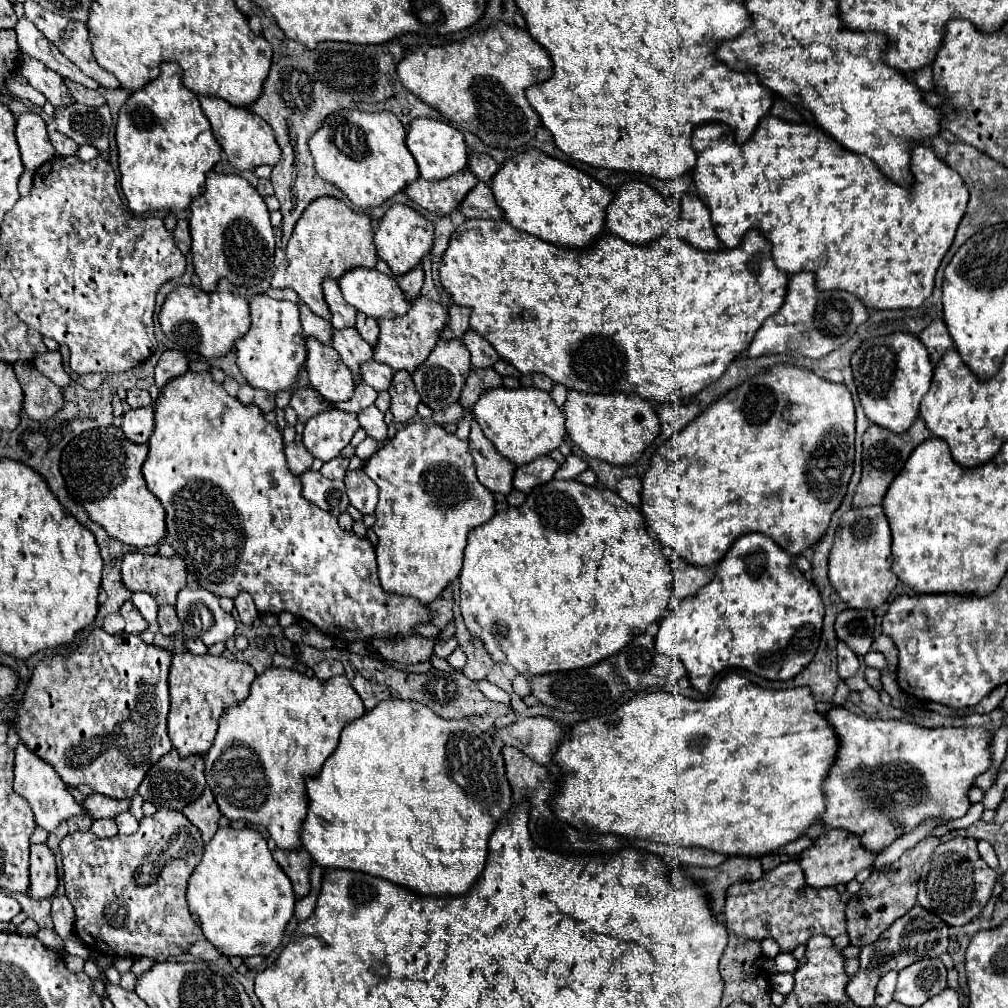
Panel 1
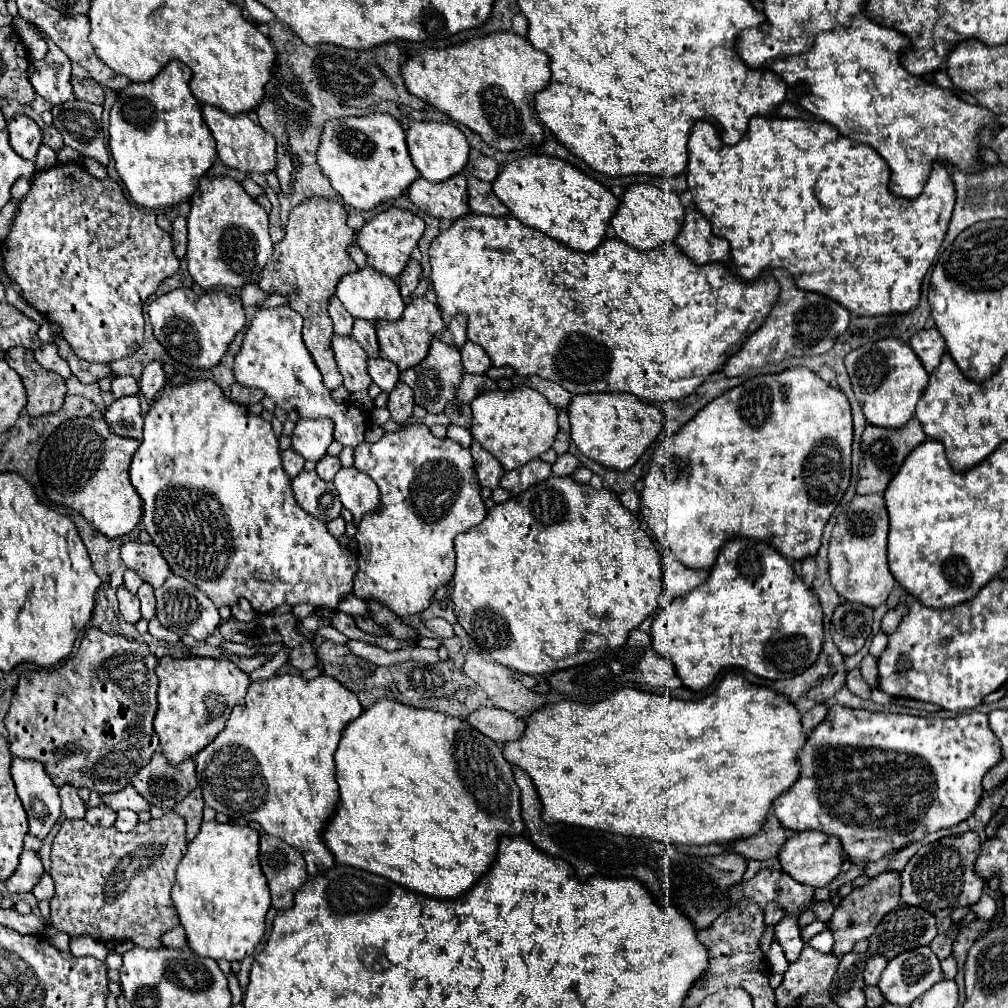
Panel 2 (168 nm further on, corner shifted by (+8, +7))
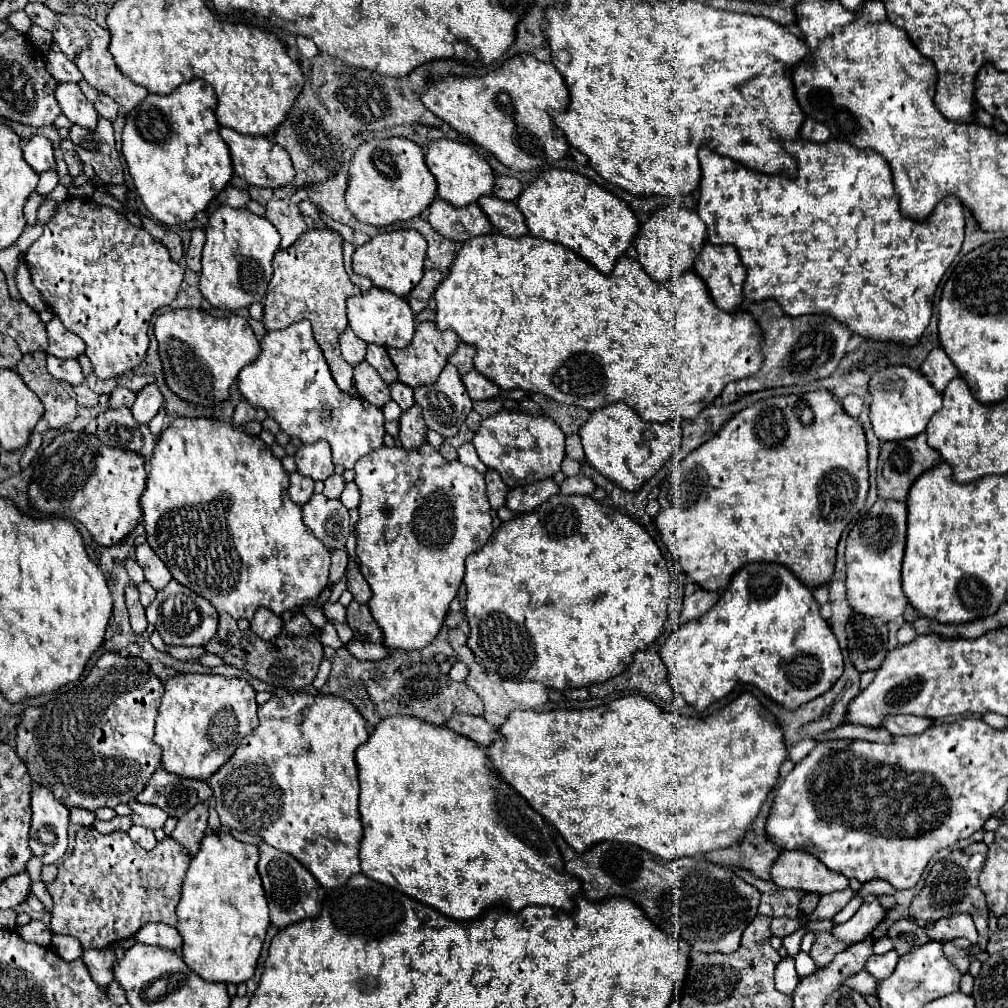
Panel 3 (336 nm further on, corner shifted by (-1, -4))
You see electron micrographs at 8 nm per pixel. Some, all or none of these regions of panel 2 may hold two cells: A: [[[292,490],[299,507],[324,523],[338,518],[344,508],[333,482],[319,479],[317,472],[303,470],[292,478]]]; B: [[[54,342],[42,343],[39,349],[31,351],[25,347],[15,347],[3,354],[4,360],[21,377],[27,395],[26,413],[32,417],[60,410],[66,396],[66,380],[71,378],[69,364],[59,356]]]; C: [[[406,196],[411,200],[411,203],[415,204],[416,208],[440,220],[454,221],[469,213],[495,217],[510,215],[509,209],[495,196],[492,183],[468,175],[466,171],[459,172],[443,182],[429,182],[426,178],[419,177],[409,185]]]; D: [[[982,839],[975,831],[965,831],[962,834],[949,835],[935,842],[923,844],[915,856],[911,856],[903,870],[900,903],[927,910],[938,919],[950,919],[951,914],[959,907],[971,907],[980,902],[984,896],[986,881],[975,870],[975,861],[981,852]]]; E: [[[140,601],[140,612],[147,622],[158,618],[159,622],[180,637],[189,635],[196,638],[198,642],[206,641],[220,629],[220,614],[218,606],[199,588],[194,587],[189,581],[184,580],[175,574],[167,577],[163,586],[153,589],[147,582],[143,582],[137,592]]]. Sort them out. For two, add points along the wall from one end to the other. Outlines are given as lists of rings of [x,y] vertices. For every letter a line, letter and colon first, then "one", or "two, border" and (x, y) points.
A: one
B: two, border (34, 351), (34, 359), (42, 367), (55, 371), (65, 380)
C: two, border (467, 174), (465, 176), (466, 193), (470, 212)
D: one
E: two, border (154, 589), (155, 603), (156, 617)

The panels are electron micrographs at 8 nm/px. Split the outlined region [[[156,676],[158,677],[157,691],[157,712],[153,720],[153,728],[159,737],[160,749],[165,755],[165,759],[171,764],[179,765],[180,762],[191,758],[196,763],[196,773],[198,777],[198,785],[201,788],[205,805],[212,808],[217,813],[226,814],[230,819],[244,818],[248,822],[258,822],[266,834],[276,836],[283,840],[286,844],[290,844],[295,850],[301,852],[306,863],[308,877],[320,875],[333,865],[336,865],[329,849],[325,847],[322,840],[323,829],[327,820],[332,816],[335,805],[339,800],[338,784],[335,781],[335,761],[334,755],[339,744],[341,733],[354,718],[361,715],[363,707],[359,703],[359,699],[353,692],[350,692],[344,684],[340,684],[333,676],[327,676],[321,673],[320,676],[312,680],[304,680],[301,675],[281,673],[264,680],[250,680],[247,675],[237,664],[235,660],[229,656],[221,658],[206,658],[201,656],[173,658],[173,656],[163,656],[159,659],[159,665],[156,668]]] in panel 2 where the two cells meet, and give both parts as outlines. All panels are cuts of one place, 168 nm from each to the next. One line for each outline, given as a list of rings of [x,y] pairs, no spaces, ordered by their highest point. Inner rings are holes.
[[[163,656],[159,659],[156,668],[158,677],[157,691],[157,712],[153,720],[153,728],[159,737],[160,749],[165,755],[165,759],[171,764],[179,765],[180,762],[191,758],[201,752],[205,746],[217,737],[219,732],[225,729],[227,720],[231,715],[233,707],[245,704],[247,687],[251,684],[250,677],[229,656],[221,658],[206,658],[201,656],[173,658],[173,656]]]
[[[281,673],[251,681],[244,701],[245,704],[233,707],[225,729],[194,756],[205,805],[230,819],[240,817],[258,822],[266,834],[280,838],[301,852],[309,878],[318,876],[336,865],[322,840],[325,824],[339,800],[334,755],[345,725],[360,716],[364,708],[344,684],[323,673],[312,680]]]

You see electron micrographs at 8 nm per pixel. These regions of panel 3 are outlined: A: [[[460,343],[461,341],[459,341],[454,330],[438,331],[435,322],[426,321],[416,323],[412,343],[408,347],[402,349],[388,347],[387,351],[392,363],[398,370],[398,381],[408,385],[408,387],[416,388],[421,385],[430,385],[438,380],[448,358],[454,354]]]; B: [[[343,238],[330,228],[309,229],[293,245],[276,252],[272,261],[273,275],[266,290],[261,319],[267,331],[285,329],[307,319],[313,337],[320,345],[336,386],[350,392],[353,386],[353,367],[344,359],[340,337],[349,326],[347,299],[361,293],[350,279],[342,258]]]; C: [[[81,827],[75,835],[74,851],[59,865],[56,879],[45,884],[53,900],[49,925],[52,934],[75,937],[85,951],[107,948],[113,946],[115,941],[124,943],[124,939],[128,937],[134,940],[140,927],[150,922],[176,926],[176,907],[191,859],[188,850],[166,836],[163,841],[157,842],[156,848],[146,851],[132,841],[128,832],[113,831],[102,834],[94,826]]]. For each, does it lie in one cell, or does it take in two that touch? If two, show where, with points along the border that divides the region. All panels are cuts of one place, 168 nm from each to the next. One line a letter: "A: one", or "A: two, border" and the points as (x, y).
A: one
B: one
C: one

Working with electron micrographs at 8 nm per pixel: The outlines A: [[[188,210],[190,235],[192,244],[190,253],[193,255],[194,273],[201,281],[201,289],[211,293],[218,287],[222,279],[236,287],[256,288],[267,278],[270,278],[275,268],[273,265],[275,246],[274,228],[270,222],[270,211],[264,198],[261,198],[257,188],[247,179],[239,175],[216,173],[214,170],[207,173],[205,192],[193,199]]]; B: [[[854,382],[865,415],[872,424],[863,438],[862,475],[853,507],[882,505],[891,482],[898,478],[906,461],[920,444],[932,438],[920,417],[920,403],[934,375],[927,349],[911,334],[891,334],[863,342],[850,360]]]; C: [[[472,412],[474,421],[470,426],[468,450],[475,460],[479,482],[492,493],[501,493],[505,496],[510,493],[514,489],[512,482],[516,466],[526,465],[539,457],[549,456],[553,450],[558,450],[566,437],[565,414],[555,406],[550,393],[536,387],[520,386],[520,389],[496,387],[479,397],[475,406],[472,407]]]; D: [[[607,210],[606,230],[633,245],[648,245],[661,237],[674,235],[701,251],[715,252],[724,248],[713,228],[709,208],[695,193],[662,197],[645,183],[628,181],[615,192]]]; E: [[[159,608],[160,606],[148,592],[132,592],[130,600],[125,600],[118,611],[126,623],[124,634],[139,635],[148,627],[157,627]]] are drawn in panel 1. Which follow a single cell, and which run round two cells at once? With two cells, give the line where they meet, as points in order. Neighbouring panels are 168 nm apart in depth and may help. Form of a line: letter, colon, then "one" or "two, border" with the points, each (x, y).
A: one
B: two, border (919, 415), (902, 432), (894, 432), (878, 424), (872, 424)
C: two, border (474, 421), (490, 443), (515, 466)
D: two, border (680, 196), (679, 217), (671, 227), (673, 234)
E: two, border (130, 599), (140, 613), (149, 626)

